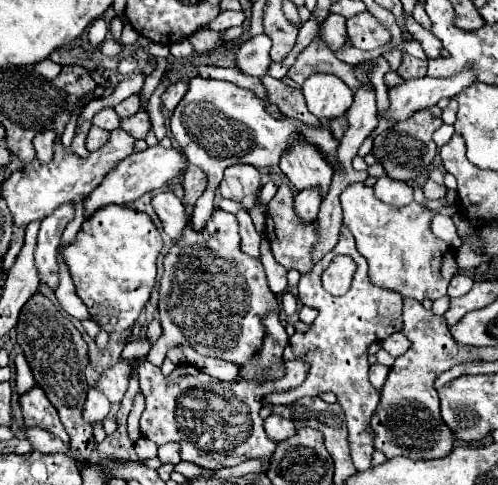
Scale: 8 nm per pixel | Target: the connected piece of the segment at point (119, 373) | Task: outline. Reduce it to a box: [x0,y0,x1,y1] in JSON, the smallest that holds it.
[95,358,133,404]

